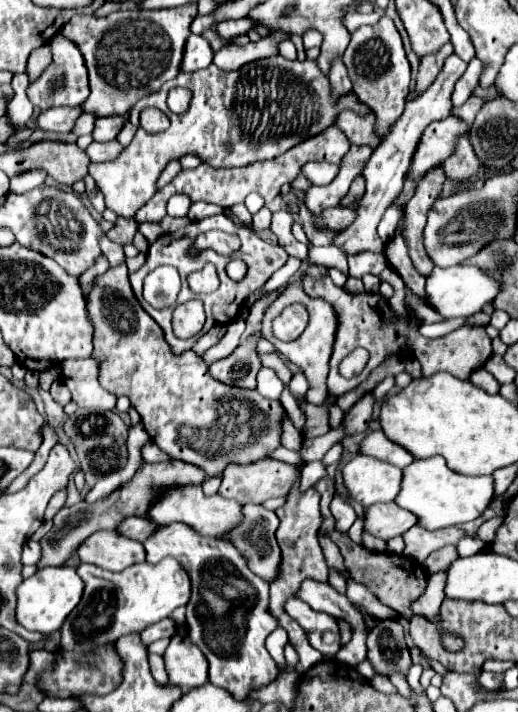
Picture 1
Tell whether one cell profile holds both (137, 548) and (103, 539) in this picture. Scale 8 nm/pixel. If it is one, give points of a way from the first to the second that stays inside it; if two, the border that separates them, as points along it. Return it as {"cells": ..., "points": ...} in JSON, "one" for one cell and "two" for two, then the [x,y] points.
{"cells":"one","points":[[119,551]]}

